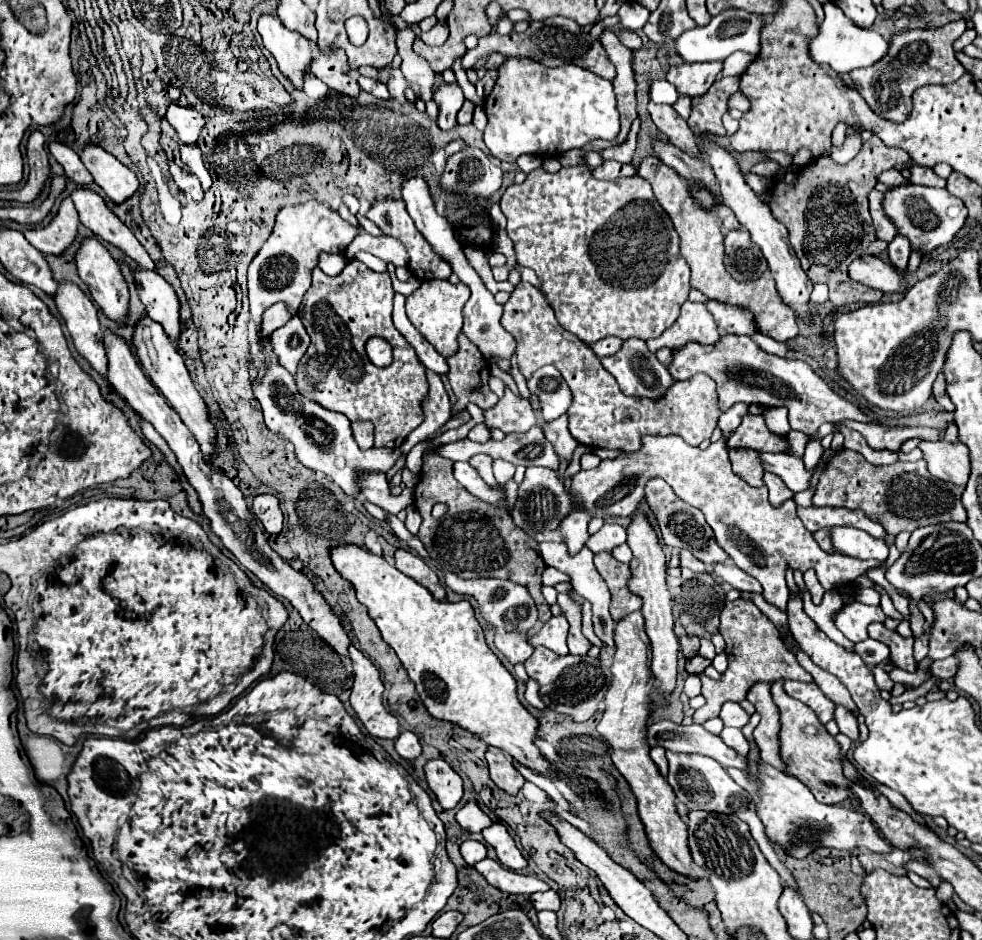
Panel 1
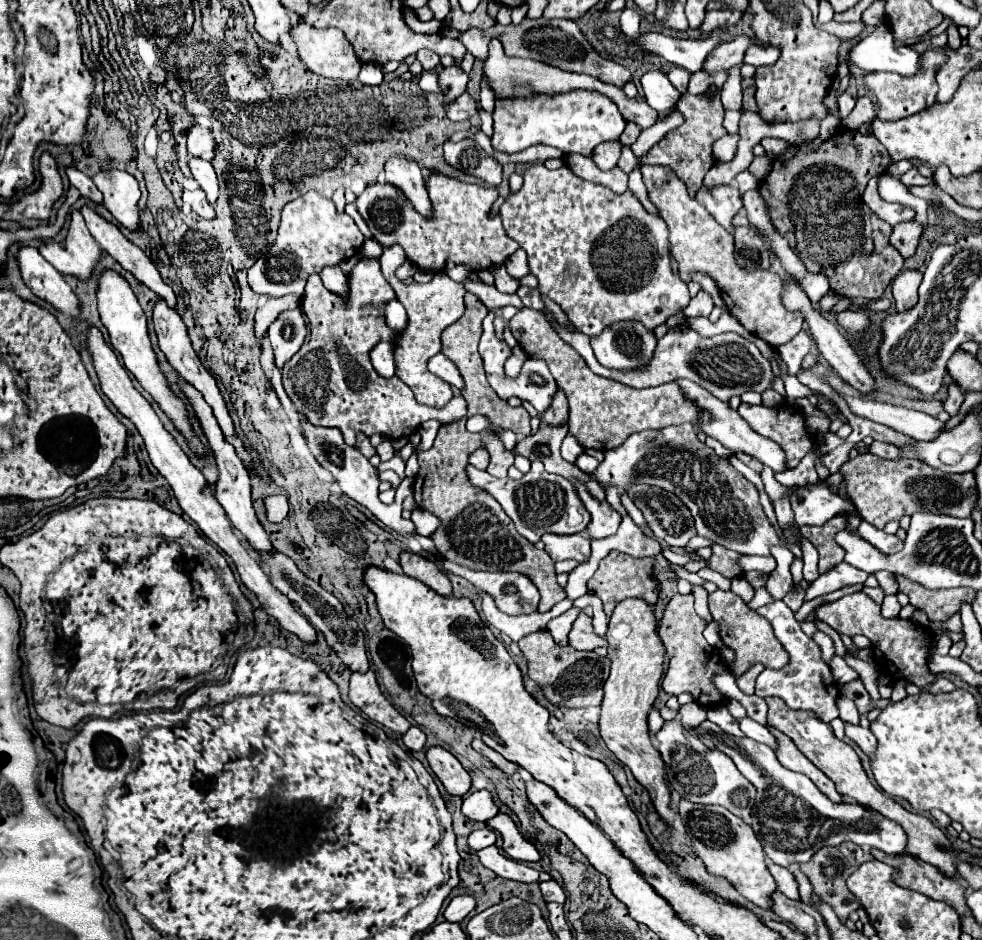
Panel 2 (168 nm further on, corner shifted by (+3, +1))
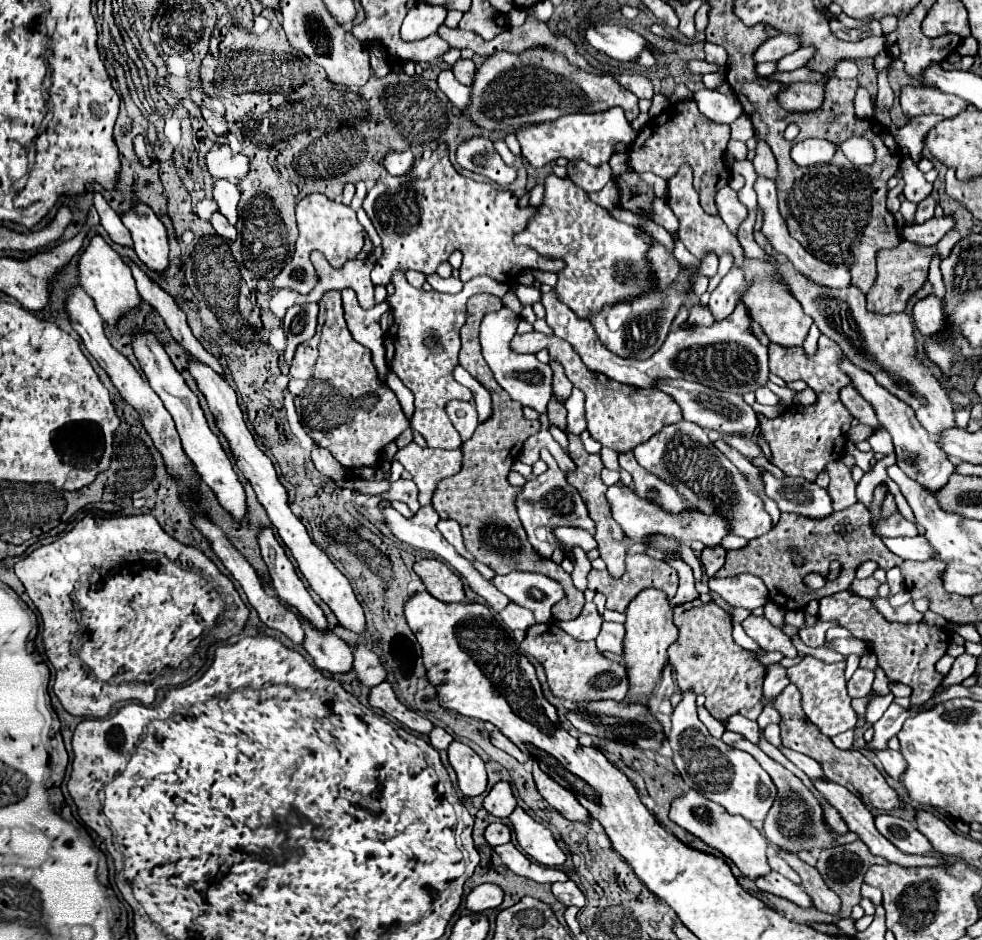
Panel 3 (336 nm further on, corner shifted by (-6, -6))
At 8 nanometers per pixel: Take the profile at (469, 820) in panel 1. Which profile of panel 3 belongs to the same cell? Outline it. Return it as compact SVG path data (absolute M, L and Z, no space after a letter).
M499 781L485 797L483 807L485 807L485 811L489 811L489 815L495 815L497 819L507 819L513 813L513 809L517 807L511 785L505 781Z

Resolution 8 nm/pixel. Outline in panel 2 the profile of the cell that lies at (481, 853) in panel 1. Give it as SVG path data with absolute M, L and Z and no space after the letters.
M480 828L480 830L474 830L468 838L468 844L472 850L480 850L480 848L486 848L486 846L492 846L496 842L496 832L492 832L490 828Z

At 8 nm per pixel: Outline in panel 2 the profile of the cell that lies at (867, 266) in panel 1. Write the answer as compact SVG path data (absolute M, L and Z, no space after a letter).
M908 270L894 278L894 302L898 312L906 312L908 308L914 308L918 302L918 286L922 282L922 272Z

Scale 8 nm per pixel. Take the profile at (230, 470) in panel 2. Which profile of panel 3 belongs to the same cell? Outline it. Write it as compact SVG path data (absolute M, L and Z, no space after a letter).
M269 527L261 529L261 533L257 535L257 543L261 549L261 557L269 569L271 579L273 579L277 595L281 599L285 599L287 603L291 603L317 629L327 629L327 621L325 621L323 611L311 599L307 587L303 585L303 581L295 573L293 563L287 559L283 547L279 545L279 541L275 539L275 535Z

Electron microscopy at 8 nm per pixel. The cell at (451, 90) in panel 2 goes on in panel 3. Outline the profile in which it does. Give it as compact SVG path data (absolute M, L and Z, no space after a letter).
M459 59L453 67L455 79L463 85L471 85L473 83L473 75L475 75L475 63L471 59Z

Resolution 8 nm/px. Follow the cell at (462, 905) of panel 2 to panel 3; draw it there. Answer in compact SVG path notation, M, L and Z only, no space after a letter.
M485 883L475 887L469 895L467 895L467 911L469 913L483 913L487 909L495 909L499 907L503 901L503 891L501 887L493 885L493 883Z

